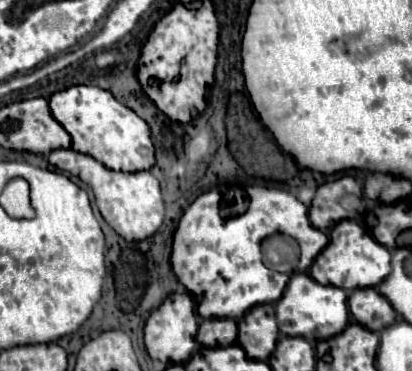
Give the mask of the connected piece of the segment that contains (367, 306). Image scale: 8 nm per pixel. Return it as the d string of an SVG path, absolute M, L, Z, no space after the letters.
M372 287L354 289L348 297L348 309L354 321L366 325L370 331L382 331L396 321L392 305Z

